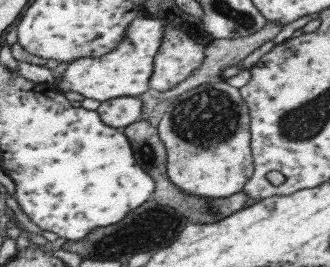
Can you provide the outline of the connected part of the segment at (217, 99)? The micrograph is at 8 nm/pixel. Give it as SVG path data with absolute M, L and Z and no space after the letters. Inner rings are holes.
M213 80L179 94L169 102L156 130L166 152L167 176L173 186L181 188L180 194L209 200L229 198L241 191L253 172L249 146L249 111L238 89L223 80Z

